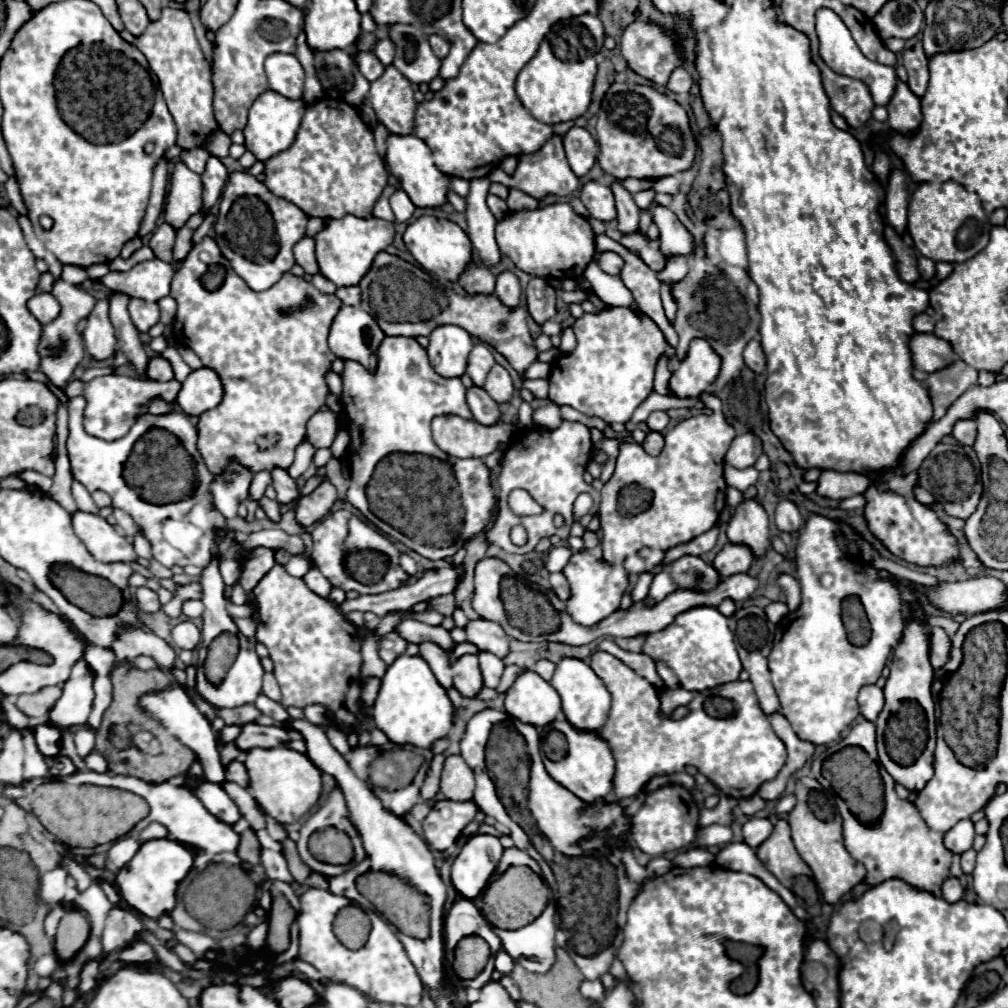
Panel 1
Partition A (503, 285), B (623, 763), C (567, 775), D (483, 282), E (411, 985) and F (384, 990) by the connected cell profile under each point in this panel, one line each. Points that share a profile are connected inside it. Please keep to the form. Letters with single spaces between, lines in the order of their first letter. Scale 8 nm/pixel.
A
B
C
D
E F

